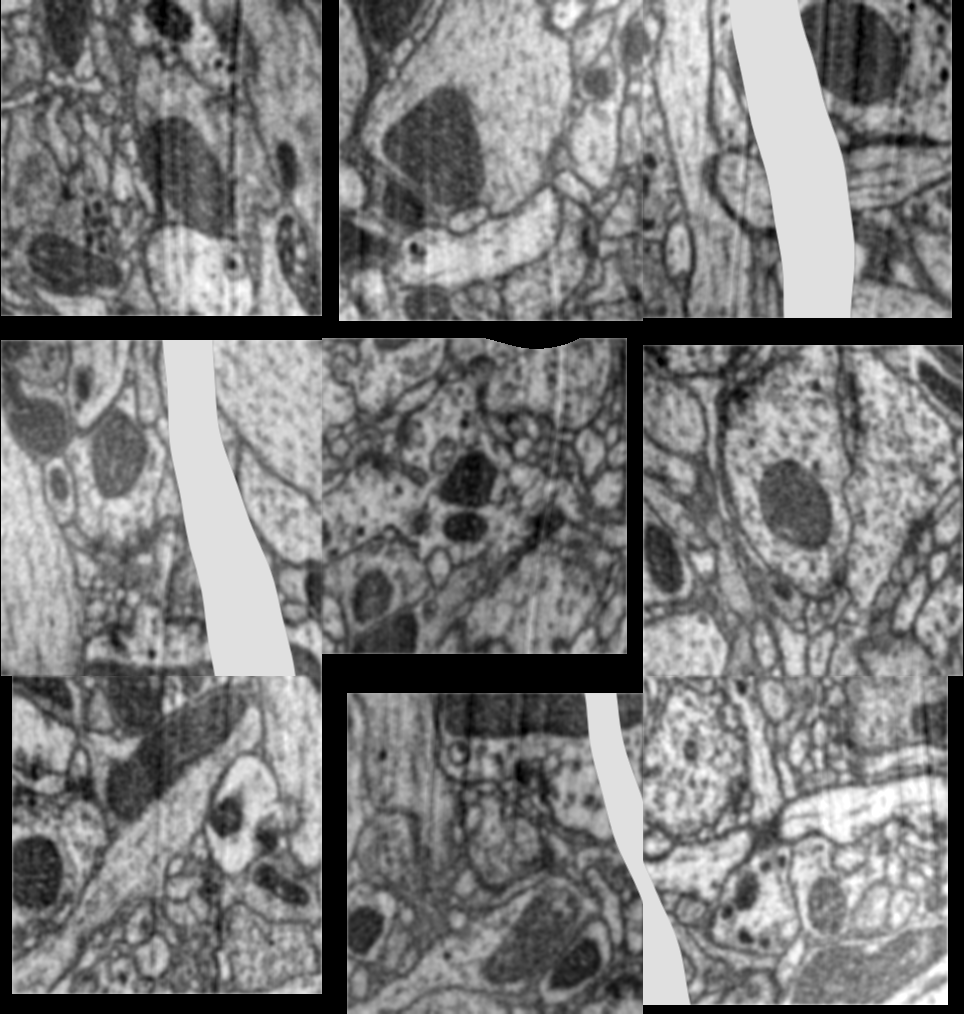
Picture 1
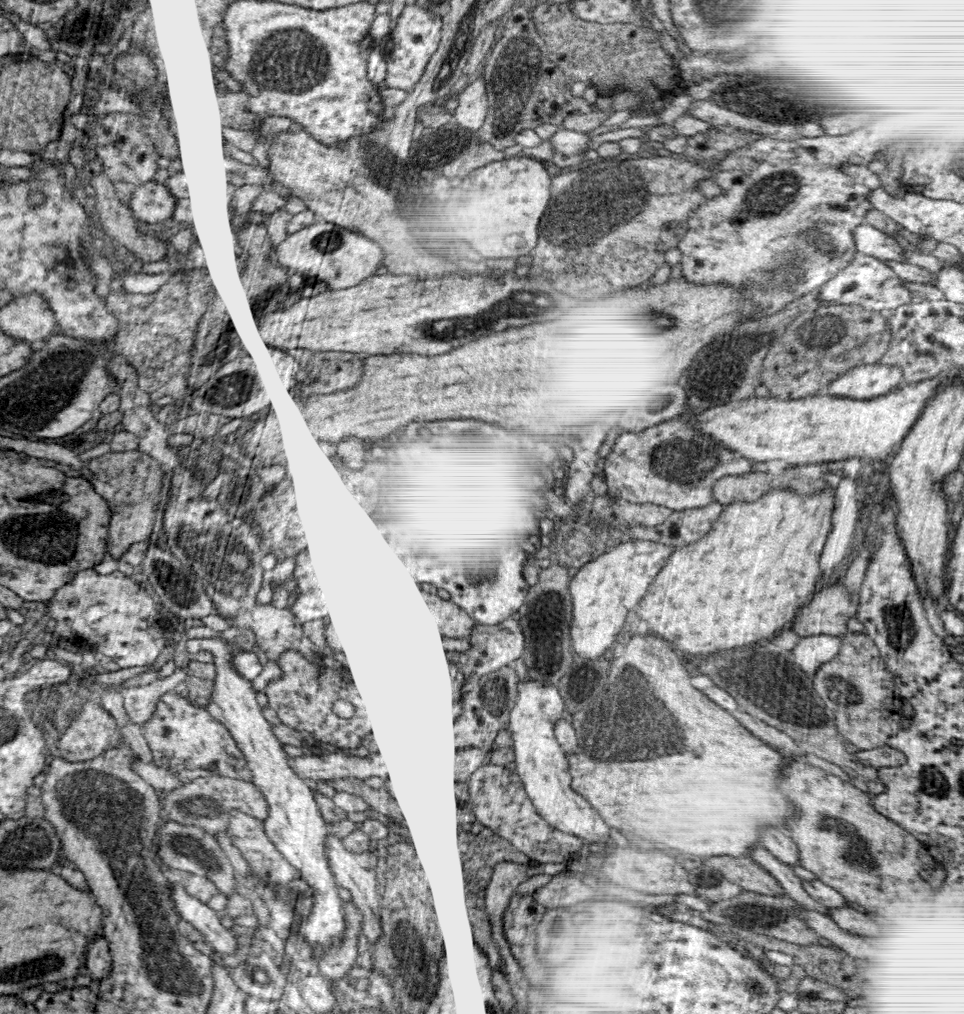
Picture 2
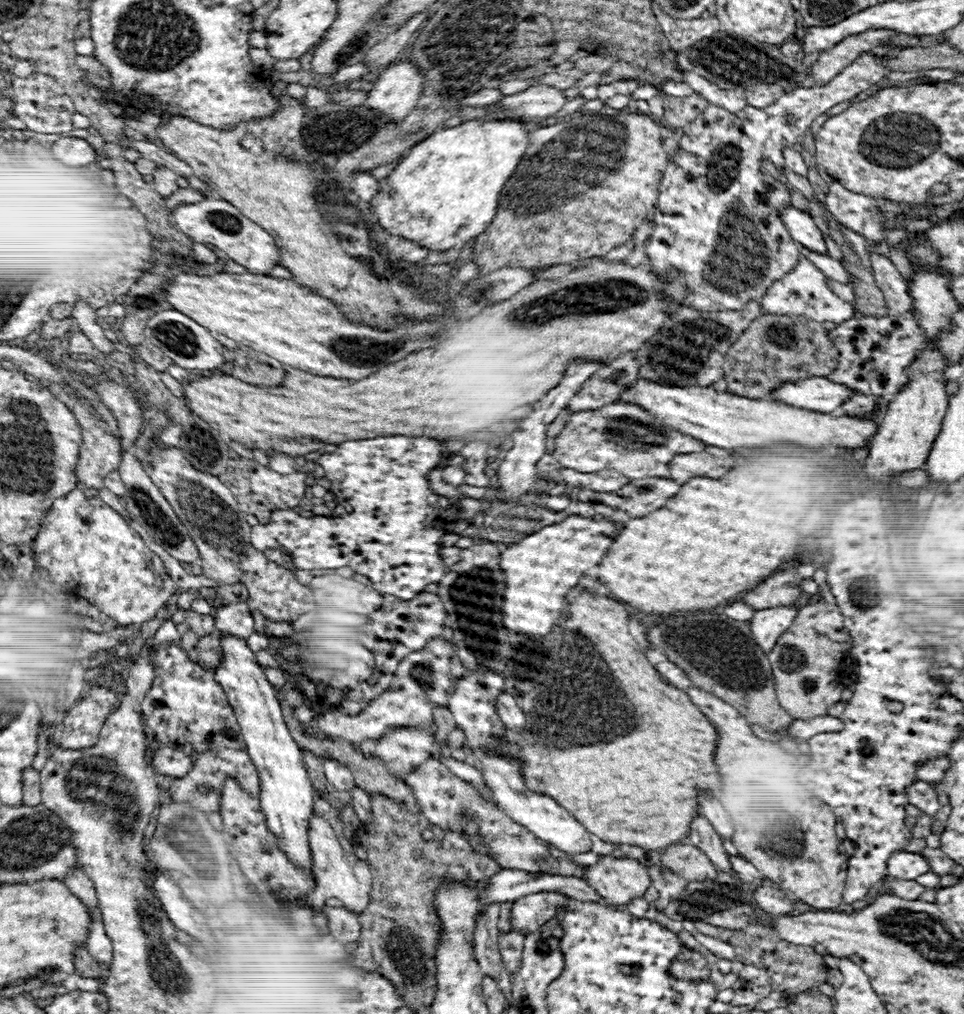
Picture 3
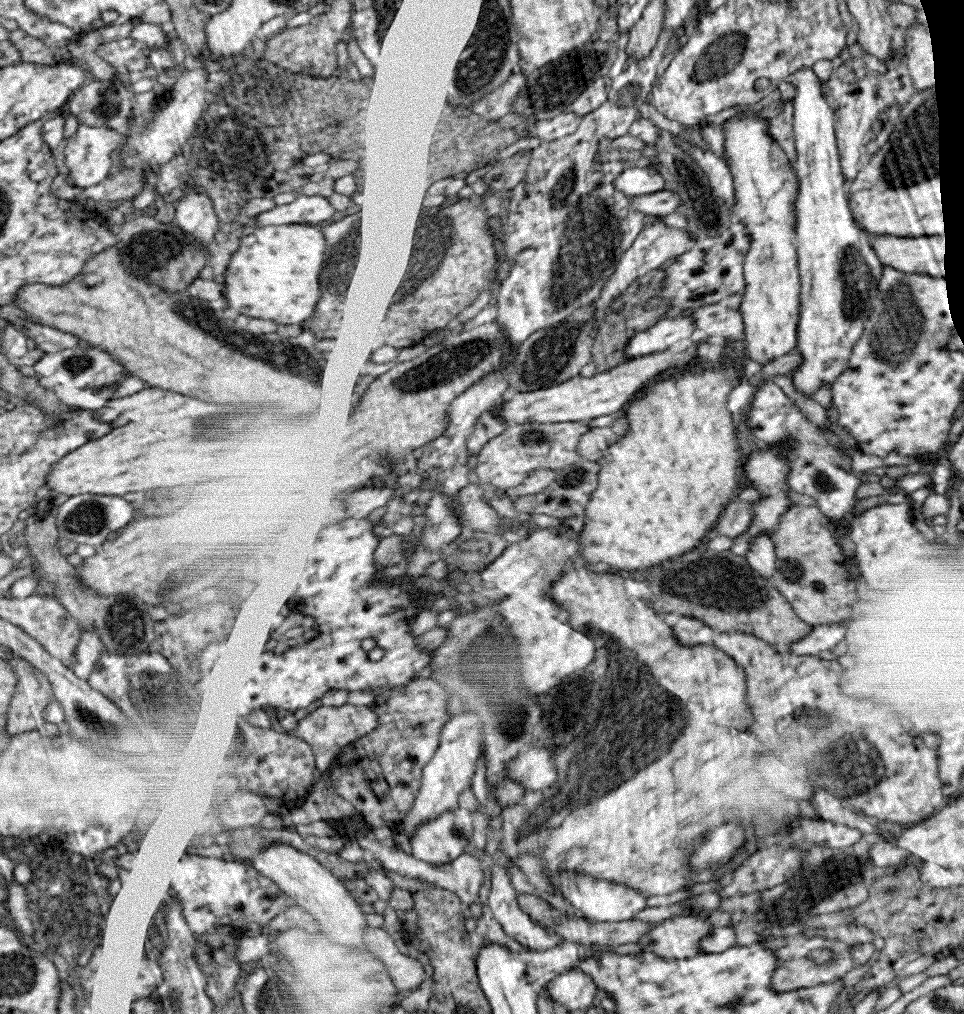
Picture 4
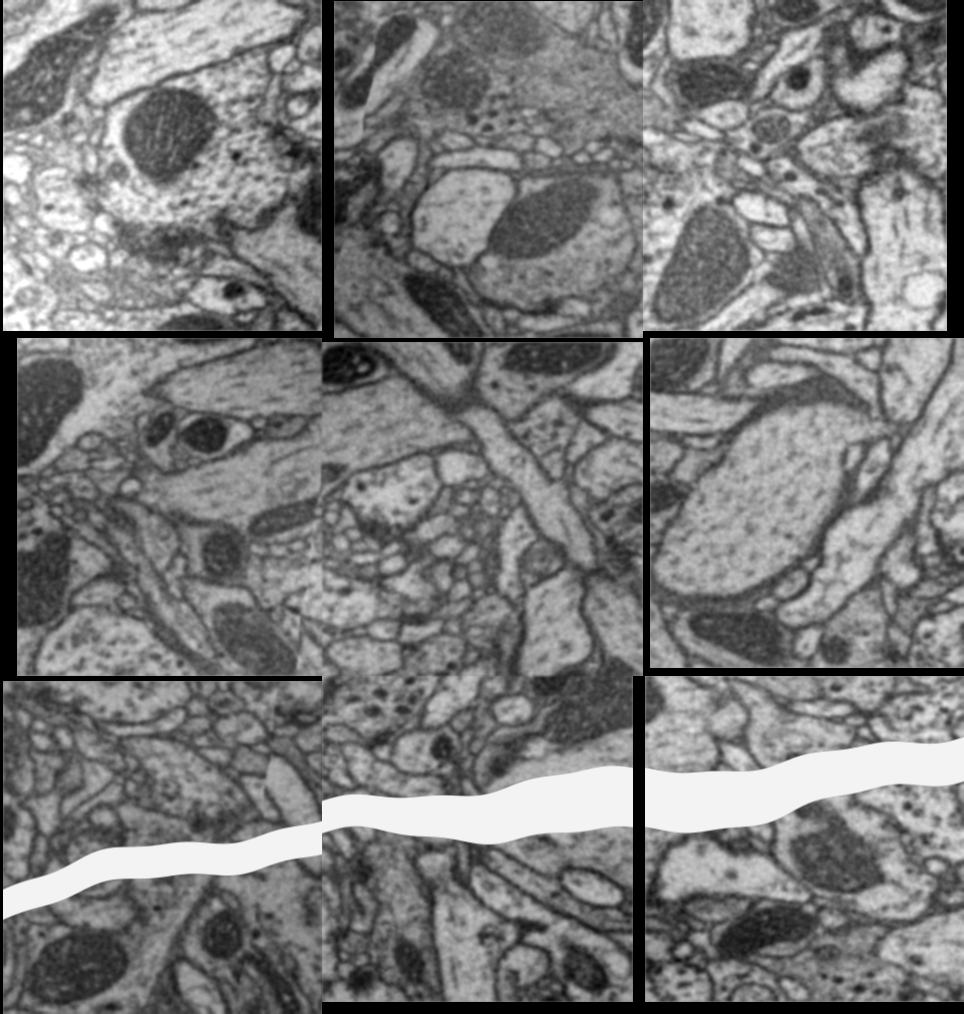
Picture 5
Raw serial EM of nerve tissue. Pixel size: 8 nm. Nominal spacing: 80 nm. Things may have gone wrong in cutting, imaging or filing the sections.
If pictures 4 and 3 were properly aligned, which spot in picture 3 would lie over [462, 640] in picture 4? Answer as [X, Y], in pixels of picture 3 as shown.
[459, 570]

